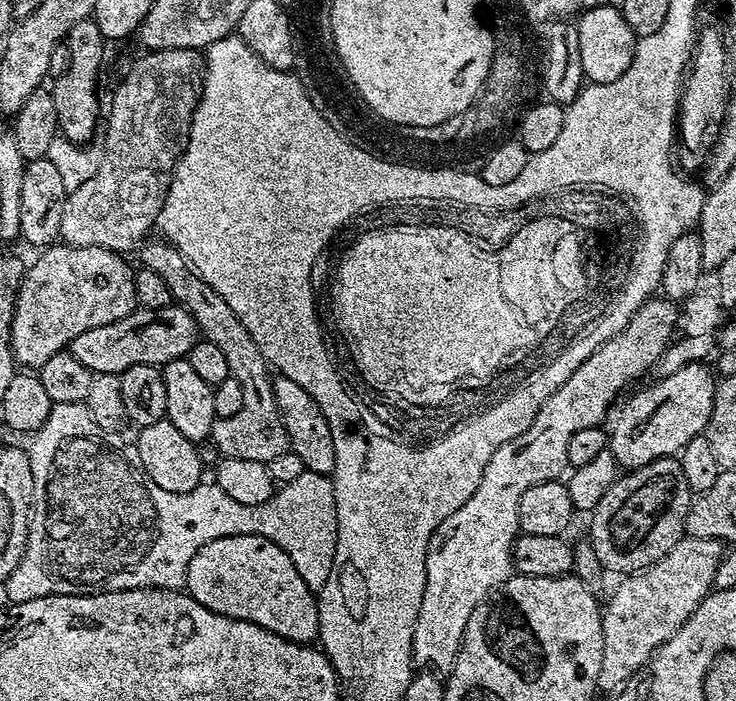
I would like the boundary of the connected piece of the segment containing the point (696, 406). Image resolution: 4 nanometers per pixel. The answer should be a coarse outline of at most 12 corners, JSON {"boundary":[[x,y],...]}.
{"boundary":[[682,366],[633,391],[610,427],[624,470],[701,435],[717,377]]}

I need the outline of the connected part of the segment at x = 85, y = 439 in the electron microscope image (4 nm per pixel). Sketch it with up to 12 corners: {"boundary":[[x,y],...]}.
{"boundary":[[53,404],[27,449],[13,604],[185,587],[214,538],[274,542],[326,586],[331,475],[258,506],[170,494],[135,443]]}

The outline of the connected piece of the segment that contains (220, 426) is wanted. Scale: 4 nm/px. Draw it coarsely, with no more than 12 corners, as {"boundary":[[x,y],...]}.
{"boundary":[[163,238],[139,263],[226,354],[242,410],[212,424],[221,457],[289,451],[268,361],[218,295]]}

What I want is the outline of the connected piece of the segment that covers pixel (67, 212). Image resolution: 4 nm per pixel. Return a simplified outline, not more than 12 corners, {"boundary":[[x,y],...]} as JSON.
{"boundary":[[190,48],[151,50],[107,109],[63,243],[139,249],[200,100]]}

